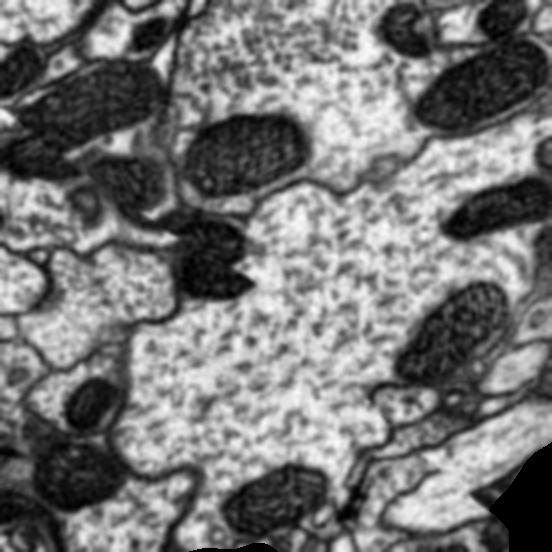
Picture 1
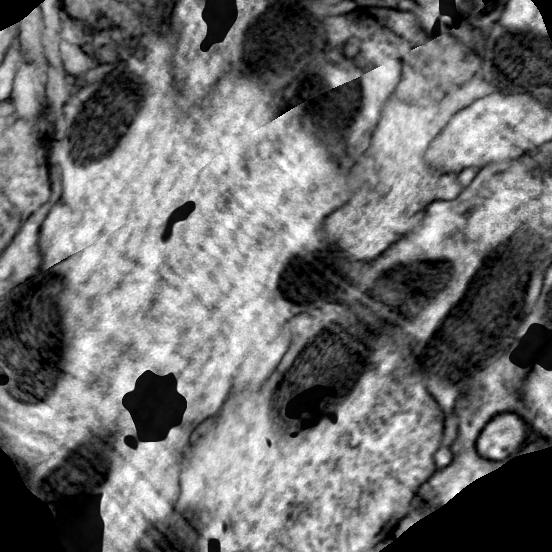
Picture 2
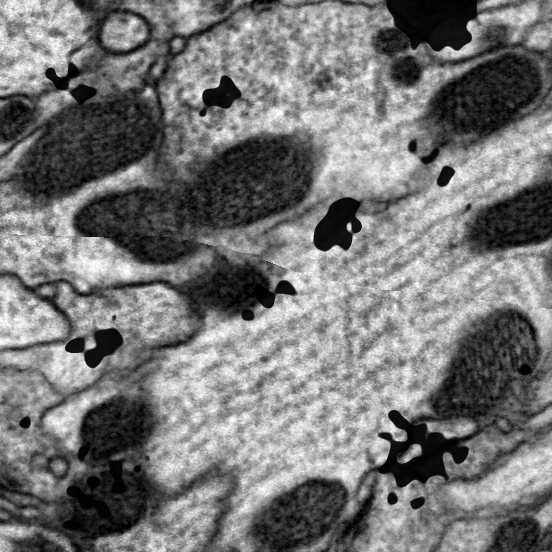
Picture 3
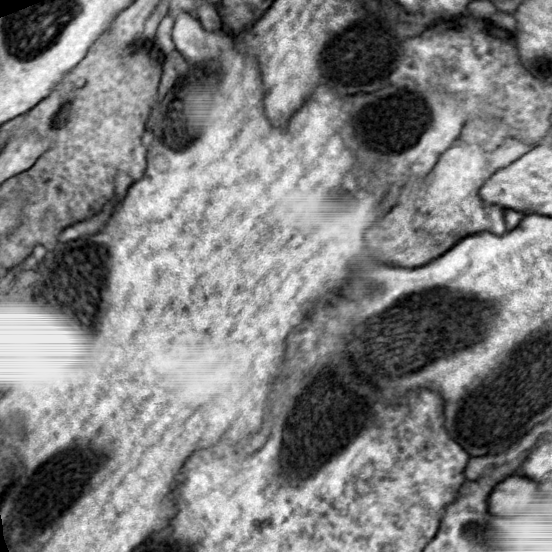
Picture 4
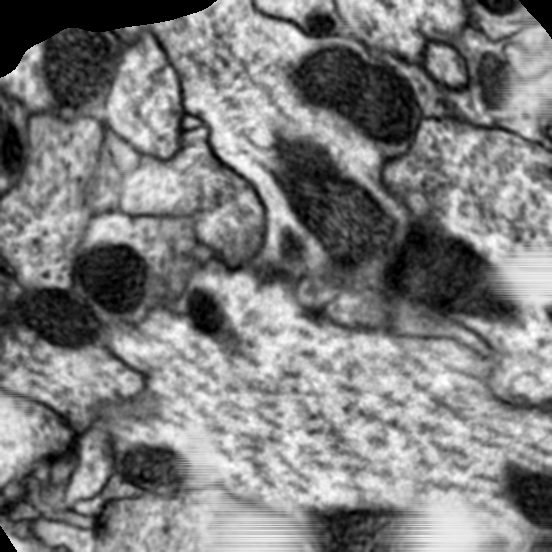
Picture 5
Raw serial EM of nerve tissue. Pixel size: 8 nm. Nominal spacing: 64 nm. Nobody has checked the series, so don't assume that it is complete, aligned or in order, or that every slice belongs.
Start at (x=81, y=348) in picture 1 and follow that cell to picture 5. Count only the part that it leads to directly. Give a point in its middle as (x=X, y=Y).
(x=189, y=181)

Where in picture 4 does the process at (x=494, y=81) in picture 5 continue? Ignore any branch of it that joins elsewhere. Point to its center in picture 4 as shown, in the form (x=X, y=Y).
(x=468, y=536)

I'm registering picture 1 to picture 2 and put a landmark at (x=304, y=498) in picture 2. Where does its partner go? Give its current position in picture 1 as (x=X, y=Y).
(x=324, y=50)

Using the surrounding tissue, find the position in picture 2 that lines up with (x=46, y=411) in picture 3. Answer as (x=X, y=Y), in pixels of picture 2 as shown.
(x=400, y=77)

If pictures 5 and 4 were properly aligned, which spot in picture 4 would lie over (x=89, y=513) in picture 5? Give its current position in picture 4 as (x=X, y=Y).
(x=158, y=31)

